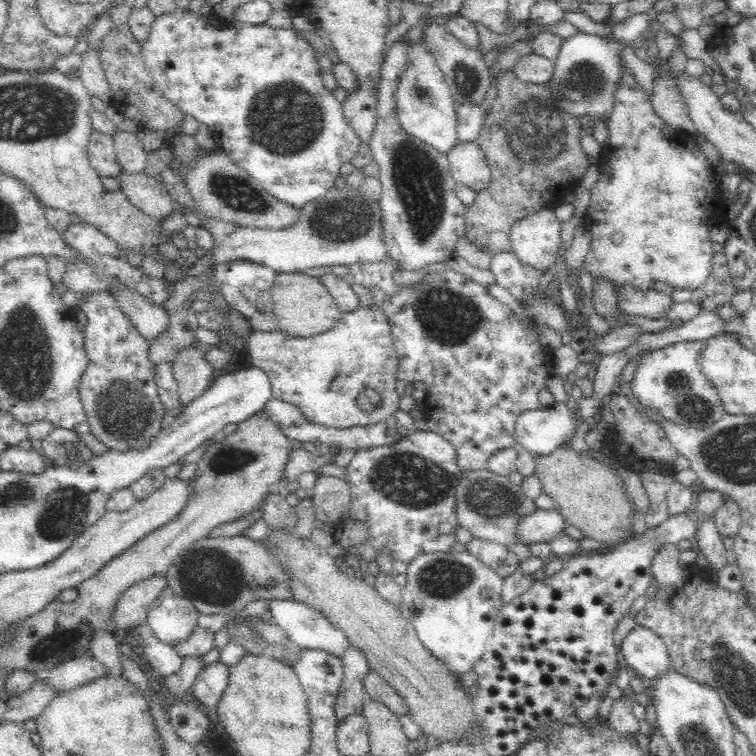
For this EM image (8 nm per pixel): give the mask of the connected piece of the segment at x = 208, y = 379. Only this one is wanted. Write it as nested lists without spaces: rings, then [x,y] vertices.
[[[193,342],[184,345],[173,370],[179,383],[182,401],[185,406],[196,396],[204,393],[213,382],[215,368],[208,360],[209,354]]]

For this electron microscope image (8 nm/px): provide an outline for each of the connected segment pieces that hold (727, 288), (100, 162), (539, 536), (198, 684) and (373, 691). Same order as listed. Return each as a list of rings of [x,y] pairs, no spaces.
[[[716,252],[710,276],[697,290],[697,299],[702,303],[704,311],[716,311],[720,306],[725,306],[734,293],[724,253]]]
[[[96,130],[88,142],[88,159],[100,176],[120,177],[123,172],[116,155],[114,139]]]
[[[538,510],[534,515],[526,517],[522,521],[520,531],[528,541],[549,543],[556,536],[566,535],[566,530],[570,528],[570,521],[560,510]]]
[[[218,661],[201,670],[190,690],[206,708],[216,708],[228,682],[230,682],[230,665]]]
[[[371,670],[367,674],[364,685],[366,685],[368,696],[384,701],[397,715],[410,715],[410,712],[412,712],[410,703],[398,693],[396,687],[390,681],[384,679],[376,670]]]

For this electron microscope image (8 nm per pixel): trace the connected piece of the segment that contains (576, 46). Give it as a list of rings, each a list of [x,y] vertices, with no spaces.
[[[582,31],[576,36],[572,36],[572,38],[565,39],[562,52],[555,59],[556,70],[554,70],[551,80],[548,82],[552,85],[552,91],[554,91],[554,97],[556,97],[556,100],[554,100],[556,105],[576,113],[579,117],[584,114],[590,114],[594,117],[594,115],[598,114],[605,118],[605,114],[612,104],[613,84],[617,77],[617,62],[615,54],[613,54],[616,47],[617,44],[611,44],[609,40],[602,40],[597,38],[597,36],[592,36]]]

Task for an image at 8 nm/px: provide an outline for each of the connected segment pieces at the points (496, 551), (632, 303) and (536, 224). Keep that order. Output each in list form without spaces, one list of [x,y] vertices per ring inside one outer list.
[[[474,538],[468,545],[468,552],[491,568],[502,580],[520,569],[520,558],[507,546]]]
[[[656,289],[648,292],[633,292],[633,290],[617,290],[617,292],[620,297],[620,307],[626,309],[628,314],[652,320],[666,317],[677,303],[672,297]]]
[[[542,208],[518,220],[510,232],[514,254],[524,263],[538,270],[554,268],[558,248],[562,246],[562,220],[555,208]]]

